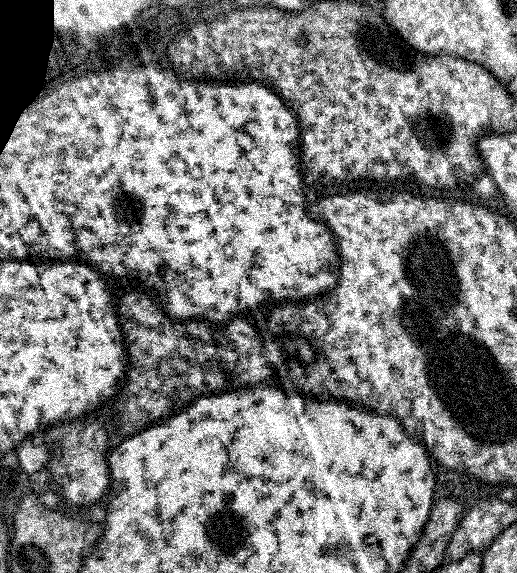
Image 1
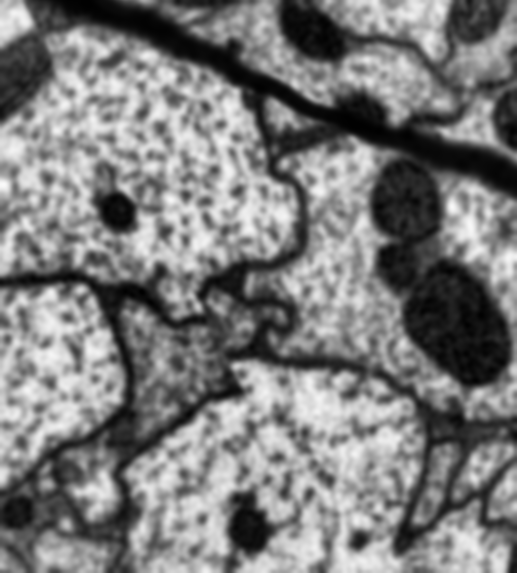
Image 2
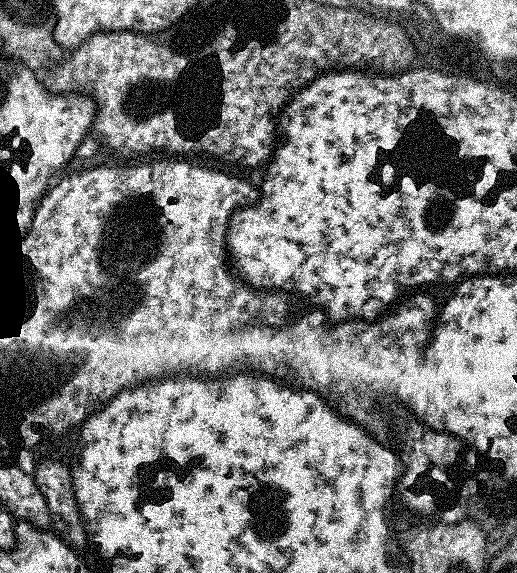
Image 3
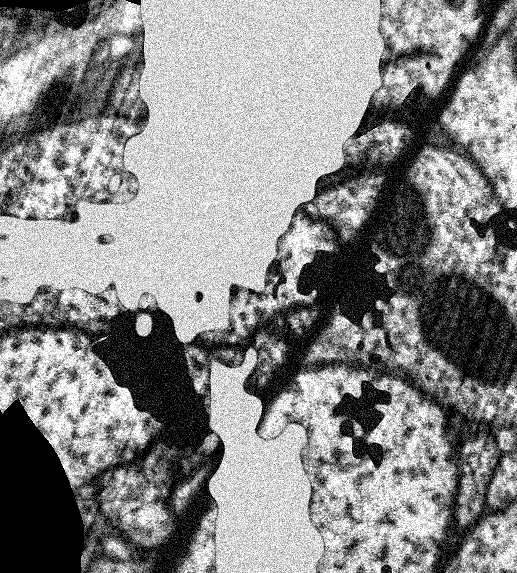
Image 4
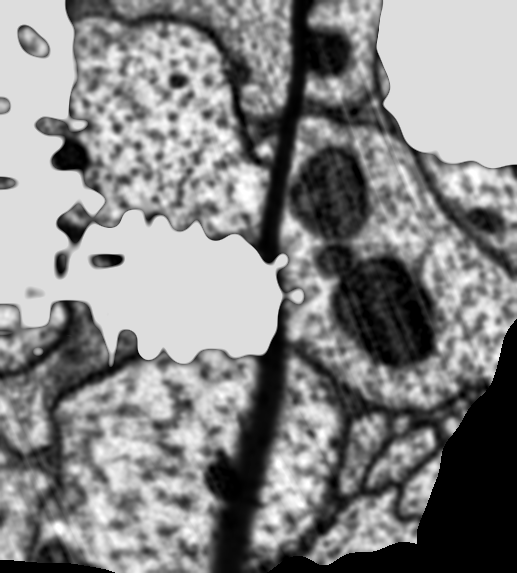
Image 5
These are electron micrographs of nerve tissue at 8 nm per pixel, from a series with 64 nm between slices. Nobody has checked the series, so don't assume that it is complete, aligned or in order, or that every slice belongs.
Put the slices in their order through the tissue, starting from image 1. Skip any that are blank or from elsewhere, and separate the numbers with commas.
1, 2, 3, 4, 5

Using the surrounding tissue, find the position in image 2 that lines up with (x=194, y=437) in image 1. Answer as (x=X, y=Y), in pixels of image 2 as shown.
(x=207, y=445)

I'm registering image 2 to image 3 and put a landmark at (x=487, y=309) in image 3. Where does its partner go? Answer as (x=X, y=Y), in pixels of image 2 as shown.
(x=59, y=312)

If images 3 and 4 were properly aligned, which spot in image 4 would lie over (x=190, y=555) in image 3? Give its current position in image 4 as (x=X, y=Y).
(x=347, y=549)

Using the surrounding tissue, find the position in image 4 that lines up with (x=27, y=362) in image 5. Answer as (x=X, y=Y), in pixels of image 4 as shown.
(x=132, y=451)

